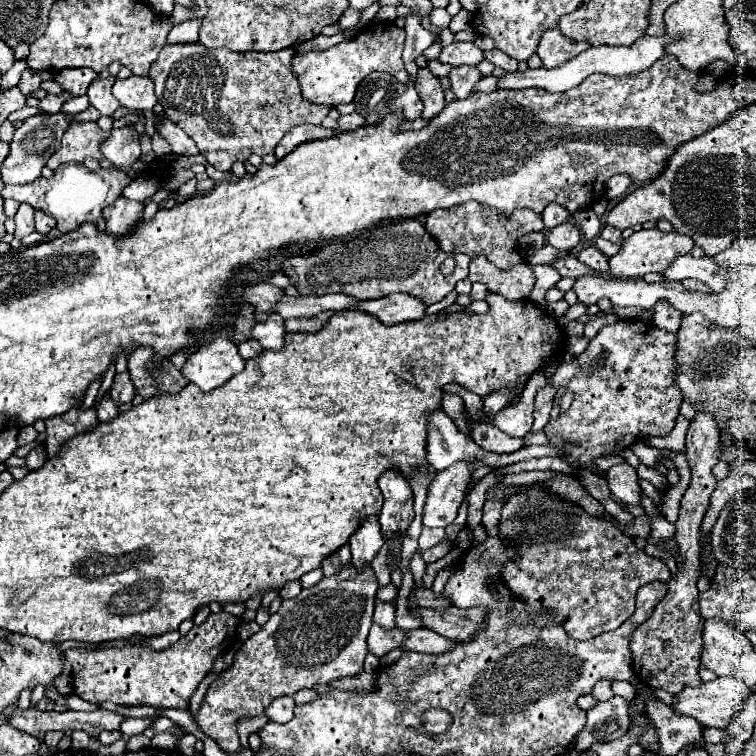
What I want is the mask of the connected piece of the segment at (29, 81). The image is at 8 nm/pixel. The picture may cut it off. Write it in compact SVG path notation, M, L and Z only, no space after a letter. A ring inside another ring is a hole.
M27 68L27 70L23 72L23 76L21 76L21 82L19 82L17 86L19 86L19 90L23 92L23 96L31 96L33 92L39 90L41 78L39 78L31 68Z

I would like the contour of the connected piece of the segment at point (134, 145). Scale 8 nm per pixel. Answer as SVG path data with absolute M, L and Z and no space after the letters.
M129 126L113 128L109 140L101 144L101 152L113 164L113 168L131 168L141 156L137 132Z

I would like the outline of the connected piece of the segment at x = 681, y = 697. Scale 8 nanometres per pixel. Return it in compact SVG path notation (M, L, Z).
M715 678L711 682L701 682L699 686L687 686L679 694L673 694L671 710L675 714L693 716L701 726L715 726L715 728L727 728L731 724L731 718L741 710L743 702L749 696L749 688L735 678Z

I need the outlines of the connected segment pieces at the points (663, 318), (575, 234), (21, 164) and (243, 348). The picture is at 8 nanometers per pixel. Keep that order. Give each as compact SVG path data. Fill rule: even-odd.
M661 300L661 304L657 304L657 308L653 310L653 324L657 328L669 330L669 332L677 332L681 326L681 312L677 312L671 304L665 304L665 300Z
M565 222L547 234L547 244L551 244L553 248L559 248L559 250L575 248L579 244L579 240L581 240L581 230L575 222Z
M37 114L23 122L21 128L15 130L11 140L11 152L1 164L1 176L5 184L27 184L41 176L41 168L47 164L51 154L59 148L63 132L67 130L69 122L63 114Z
M247 340L245 344L241 344L239 346L239 352L241 352L241 356L245 358L245 360L251 360L251 358L255 358L255 356L259 356L259 352L263 352L263 346L257 342L257 340Z

